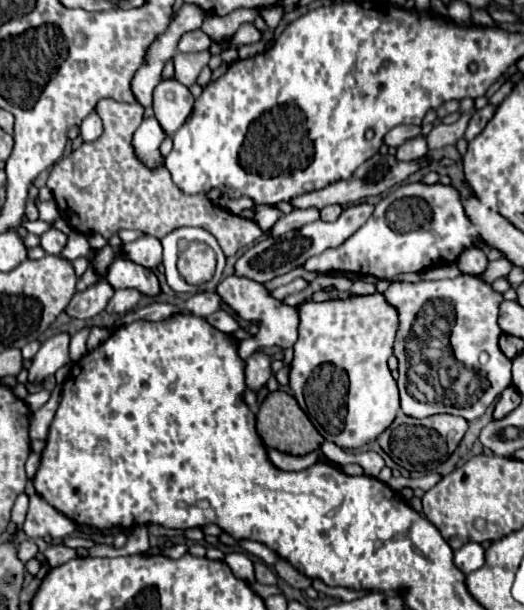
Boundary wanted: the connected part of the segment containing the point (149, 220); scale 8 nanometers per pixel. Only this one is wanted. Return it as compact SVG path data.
M101 99L95 107L103 119L103 135L93 143L83 143L69 157L53 165L47 179L61 217L83 233L99 233L111 239L119 229L141 229L147 235L163 237L181 225L197 225L209 231L221 245L227 257L239 249L255 243L263 231L253 219L245 219L215 205L205 193L185 195L173 181L165 165L149 169L135 153L133 133L143 121L143 107L139 103L121 103L115 99Z

